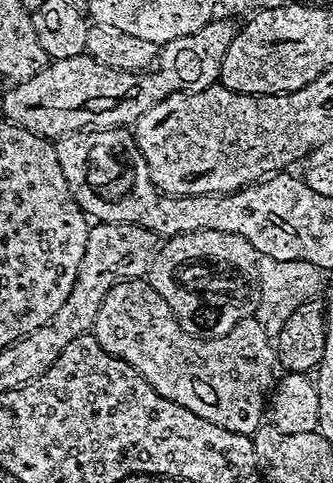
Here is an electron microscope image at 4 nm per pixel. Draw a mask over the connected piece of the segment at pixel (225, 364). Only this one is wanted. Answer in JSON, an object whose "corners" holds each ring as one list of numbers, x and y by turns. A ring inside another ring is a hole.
{"corners":[[147,278,118,284,108,295,98,334,118,357,138,365,162,389,170,401,196,411,202,417,238,433,243,439,259,440,272,422,272,394,281,378,276,335,259,317,244,319,223,339,202,339,188,328,186,321,166,301,166,297]]}

